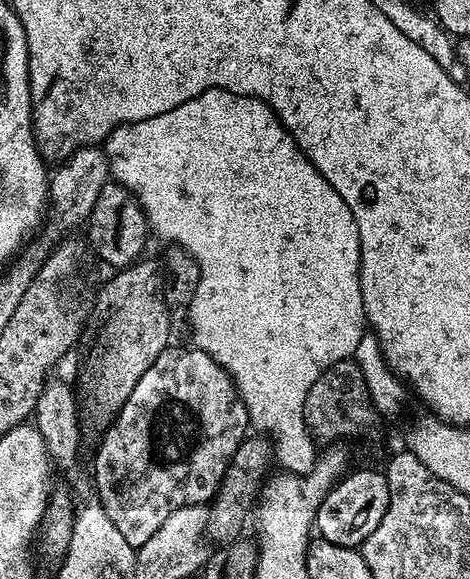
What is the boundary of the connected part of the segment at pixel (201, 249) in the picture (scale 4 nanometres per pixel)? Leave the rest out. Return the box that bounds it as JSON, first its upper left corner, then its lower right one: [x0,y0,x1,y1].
[105,89,365,477]

